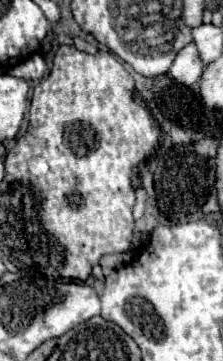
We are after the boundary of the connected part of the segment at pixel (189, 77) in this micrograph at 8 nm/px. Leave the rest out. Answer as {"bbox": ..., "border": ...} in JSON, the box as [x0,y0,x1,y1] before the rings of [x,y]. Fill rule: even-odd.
{"bbox":[168,42,204,86],"border":[[[190,42],[178,52],[178,56],[174,58],[168,74],[184,86],[196,86],[196,82],[202,76],[202,70],[204,70],[204,64],[200,60],[198,48],[196,48],[194,42]]]}

